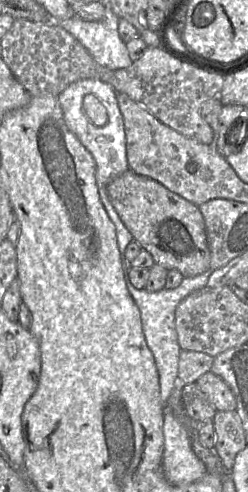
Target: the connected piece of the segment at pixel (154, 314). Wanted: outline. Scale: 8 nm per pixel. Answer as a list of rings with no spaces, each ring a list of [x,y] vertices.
[[[210,269],[194,277],[185,277],[178,287],[174,289],[163,288],[157,292],[147,292],[145,289],[136,289],[127,280],[128,291],[140,311],[142,330],[147,346],[154,356],[159,374],[160,396],[161,401],[165,404],[165,412],[169,410],[167,409],[169,397],[174,388],[178,386],[178,361],[182,350],[178,344],[175,329],[176,308],[188,295],[206,287],[212,271],[213,270]]]

